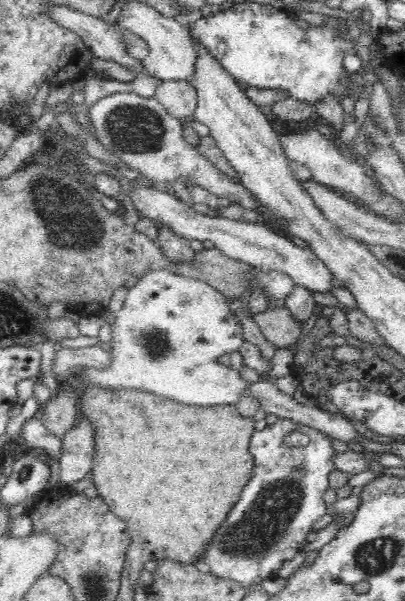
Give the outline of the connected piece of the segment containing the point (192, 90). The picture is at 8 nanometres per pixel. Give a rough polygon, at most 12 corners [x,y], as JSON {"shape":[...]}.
{"shape":[[187,79],[160,81],[153,97],[173,117],[192,120],[196,87]]}

